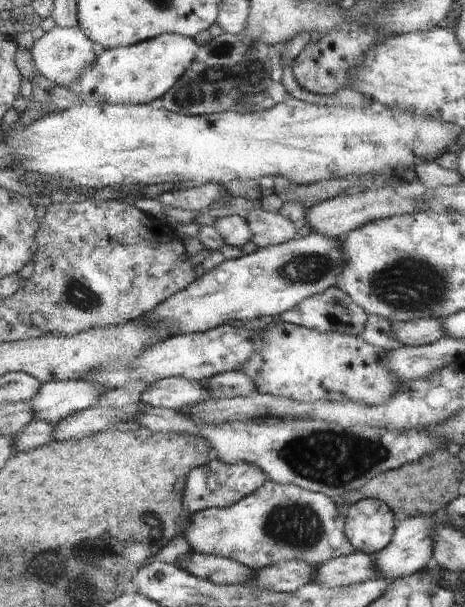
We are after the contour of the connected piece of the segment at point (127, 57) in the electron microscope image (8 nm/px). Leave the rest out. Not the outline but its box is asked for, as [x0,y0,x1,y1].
[75,33,202,105]

